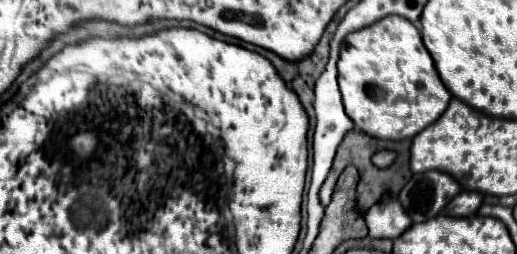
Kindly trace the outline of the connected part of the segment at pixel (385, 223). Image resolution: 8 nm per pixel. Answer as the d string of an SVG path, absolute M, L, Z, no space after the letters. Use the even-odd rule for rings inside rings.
M385 194L365 212L365 222L373 238L397 238L413 224L409 216L405 216L405 208L401 208L397 196L391 194Z

